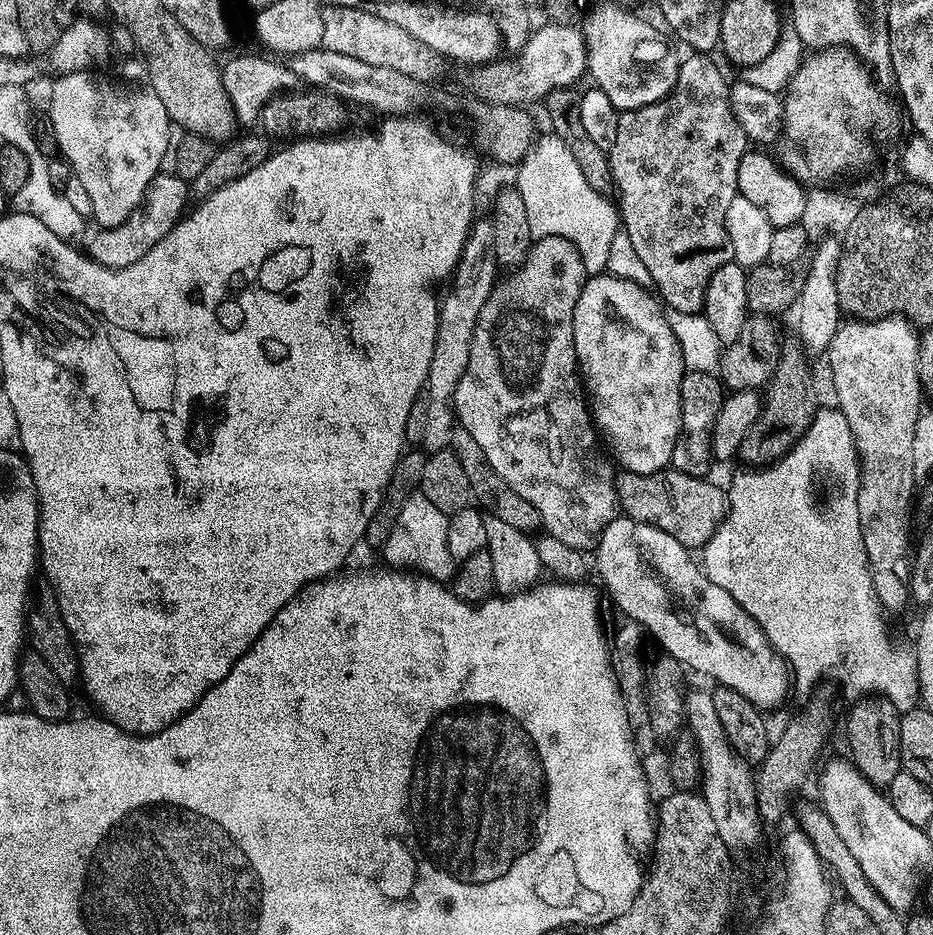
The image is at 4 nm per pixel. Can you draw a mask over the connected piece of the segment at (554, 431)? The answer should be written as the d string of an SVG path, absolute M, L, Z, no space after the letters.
M548 237L533 243L532 249L523 264L513 273L514 278L501 294L500 300L493 298L486 302L482 314L478 318L478 326L474 330L474 338L470 346L470 362L466 366L466 374L462 374L462 382L458 382L458 390L452 399L452 406L456 410L456 418L461 429L468 431L468 436L473 445L486 454L486 462L498 470L501 478L514 490L514 494L522 494L534 510L538 510L543 531L549 536L558 538L566 546L574 546L581 550L588 550L595 545L599 535L610 521L618 515L616 503L616 476L612 472L613 465L609 457L596 449L598 433L590 415L586 393L582 387L580 373L576 367L576 351L574 350L574 306L578 302L580 292L584 288L586 273L583 262L576 247L568 240L560 237Z

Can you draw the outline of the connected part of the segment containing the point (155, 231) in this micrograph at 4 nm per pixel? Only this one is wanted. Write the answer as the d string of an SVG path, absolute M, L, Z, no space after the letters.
M161 171L149 182L144 200L125 224L97 231L97 236L86 245L86 251L92 259L107 268L125 268L138 262L138 258L150 254L150 250L154 250L154 246L158 246L158 242L162 242L162 238L166 238L166 234L174 230L174 226L189 207L190 184L181 176L167 171Z

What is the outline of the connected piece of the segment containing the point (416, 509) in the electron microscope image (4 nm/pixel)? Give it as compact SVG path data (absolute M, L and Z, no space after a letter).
M418 490L408 499L406 506L402 506L402 514L398 514L398 522L394 522L390 538L386 538L382 549L384 560L388 563L385 565L396 570L411 570L427 576L429 580L451 581L455 577L458 564L452 559L450 546L446 546L447 529L448 516Z

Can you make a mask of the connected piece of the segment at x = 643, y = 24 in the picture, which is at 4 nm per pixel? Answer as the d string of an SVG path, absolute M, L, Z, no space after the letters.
M600 4L590 16L587 16L582 20L584 44L588 47L587 75L592 76L591 83L600 88L602 94L606 94L610 102L614 102L616 108L627 110L650 106L664 99L672 91L672 87L676 85L682 56L668 45L669 37L664 32L665 37L658 29L651 28L646 21L639 20L634 13L627 12L616 4Z

